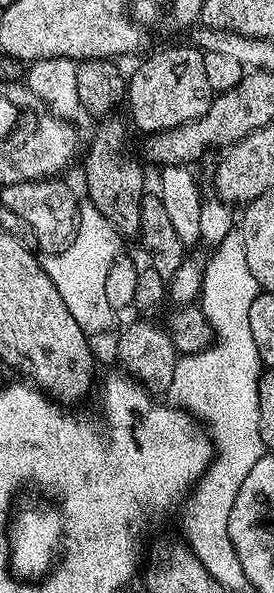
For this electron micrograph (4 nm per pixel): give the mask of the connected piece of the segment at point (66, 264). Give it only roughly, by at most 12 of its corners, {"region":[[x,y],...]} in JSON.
{"region":[[79,201],[77,237],[40,259],[88,334],[116,311],[106,277],[122,251],[115,226]]}

